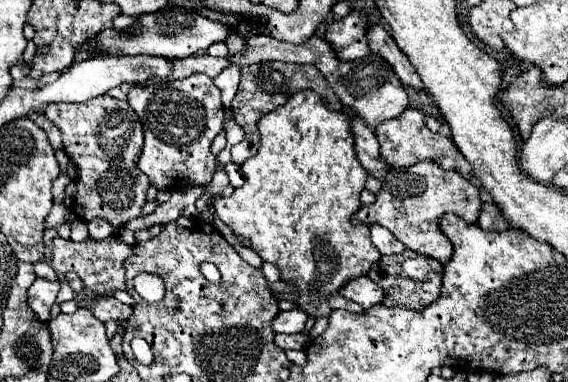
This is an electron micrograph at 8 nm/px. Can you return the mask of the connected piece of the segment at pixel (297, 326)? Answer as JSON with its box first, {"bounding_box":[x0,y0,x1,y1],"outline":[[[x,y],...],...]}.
{"bounding_box":[273,309,307,333],"outline":[[[293,309],[293,311],[281,311],[275,319],[273,319],[273,331],[275,333],[301,333],[305,329],[307,323],[307,313],[301,309]]]}

